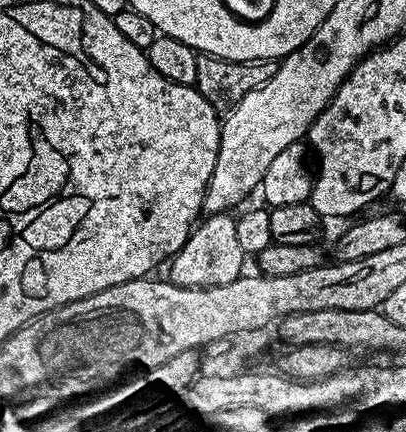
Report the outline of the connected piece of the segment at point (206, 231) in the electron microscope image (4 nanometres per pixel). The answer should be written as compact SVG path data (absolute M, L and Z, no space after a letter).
M229 212L209 214L194 226L183 248L179 248L179 252L172 255L168 263L170 266L167 278L176 286L187 288L222 286L231 284L236 278L242 277L244 270L241 269L244 268L245 262L247 262L247 256L243 252L242 245L239 244L236 217Z

